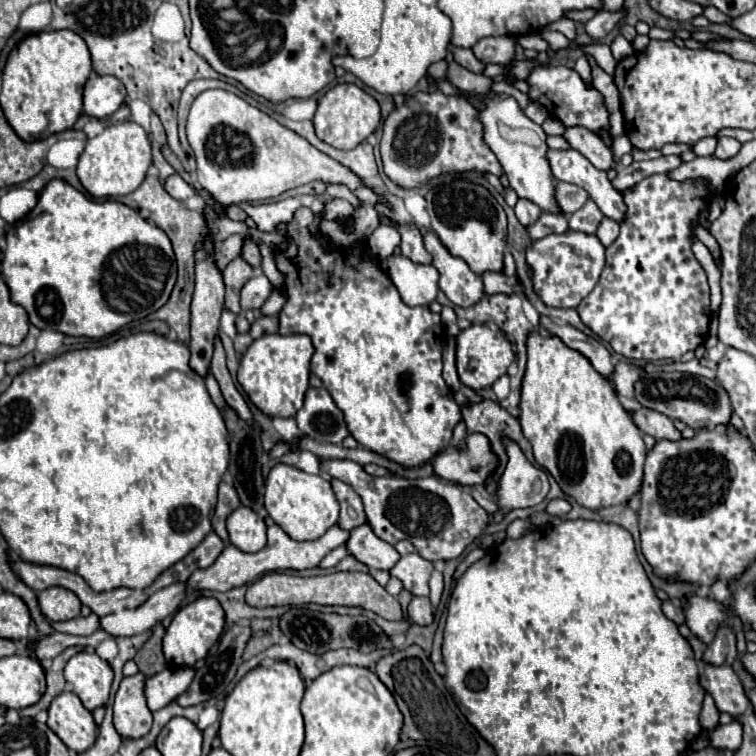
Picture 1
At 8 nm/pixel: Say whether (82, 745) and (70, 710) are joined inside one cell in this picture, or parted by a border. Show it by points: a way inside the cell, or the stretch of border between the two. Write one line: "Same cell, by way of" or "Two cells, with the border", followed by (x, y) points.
Same cell, by way of (84, 743), (89, 729)

